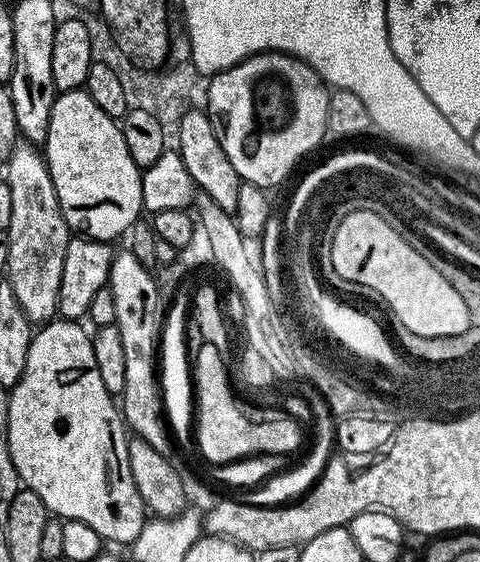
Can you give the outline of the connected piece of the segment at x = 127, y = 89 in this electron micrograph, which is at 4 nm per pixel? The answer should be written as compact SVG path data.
M99 21L92 29L93 42L96 45L97 59L107 60L110 68L118 76L122 84L122 96L125 103L131 109L141 110L158 123L158 132L162 132L162 144L165 150L179 151L182 144L182 132L189 119L195 116L204 116L208 112L208 84L203 78L199 78L191 65L173 64L166 70L143 70L136 66L130 59L123 56L112 56L113 47L116 46L116 38L107 22Z

